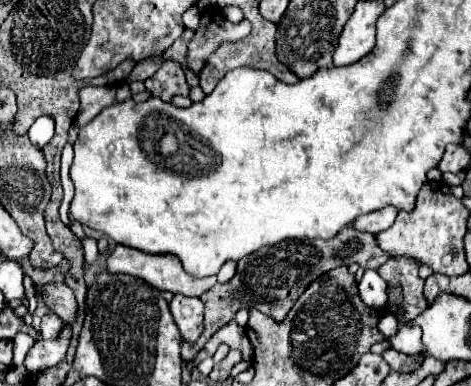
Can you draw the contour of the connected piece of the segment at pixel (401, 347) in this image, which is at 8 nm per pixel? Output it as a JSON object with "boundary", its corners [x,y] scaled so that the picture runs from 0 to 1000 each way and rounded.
{"boundary":[[[847,839],[843,870],[834,870],[826,886],[830,886],[830,896],[839,907],[860,912],[860,917],[885,917],[885,912],[898,907],[898,886],[894,886],[894,870],[890,870],[890,850],[868,845],[868,839]]]}

